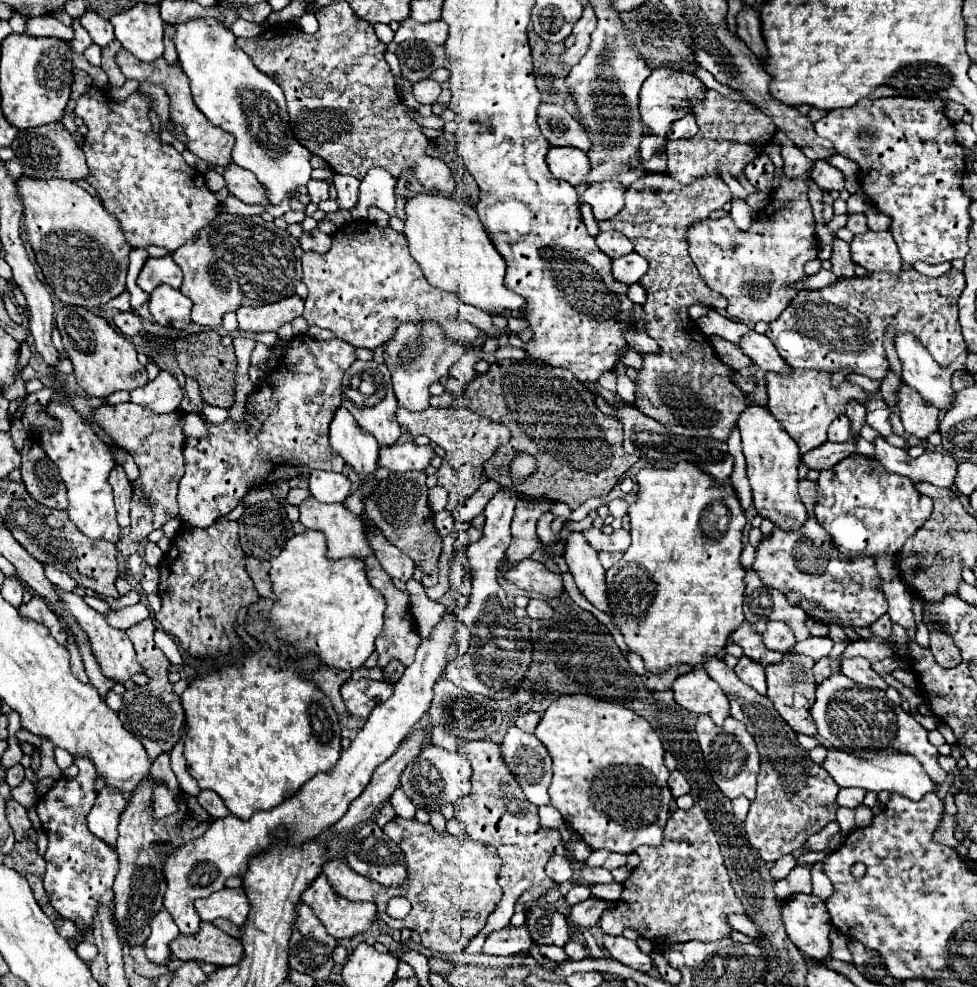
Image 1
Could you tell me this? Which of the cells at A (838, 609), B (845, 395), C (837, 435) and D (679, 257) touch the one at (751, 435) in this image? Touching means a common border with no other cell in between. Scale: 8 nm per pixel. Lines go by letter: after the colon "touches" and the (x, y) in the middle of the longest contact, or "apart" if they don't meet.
A: touches (805, 512)
B: touches (784, 429)
C: apart
D: touches (740, 414)

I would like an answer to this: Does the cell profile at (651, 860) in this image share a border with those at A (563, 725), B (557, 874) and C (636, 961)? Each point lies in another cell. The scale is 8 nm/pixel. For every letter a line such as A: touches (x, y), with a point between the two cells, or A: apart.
A: touches (662, 834)
B: apart
C: touches (613, 935)

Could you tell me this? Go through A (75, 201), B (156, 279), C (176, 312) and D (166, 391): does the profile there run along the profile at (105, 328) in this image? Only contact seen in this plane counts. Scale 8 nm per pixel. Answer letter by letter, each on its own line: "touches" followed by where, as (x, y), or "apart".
A: touches (78, 305)
B: apart
C: apart
D: touches (139, 386)

